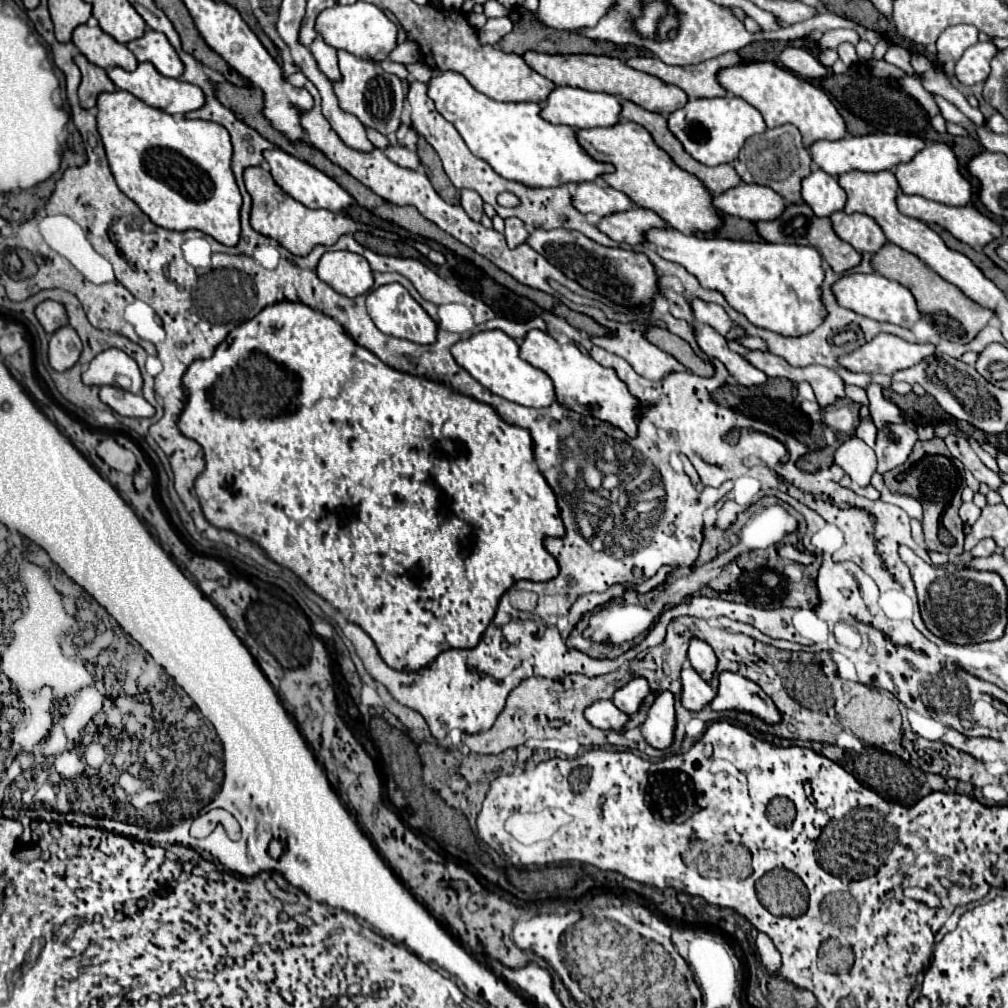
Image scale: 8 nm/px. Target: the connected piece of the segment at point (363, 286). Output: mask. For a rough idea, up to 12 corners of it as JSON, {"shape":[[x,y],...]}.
{"shape":[[327,250],[317,276],[347,298],[367,294],[373,272],[353,252]]}

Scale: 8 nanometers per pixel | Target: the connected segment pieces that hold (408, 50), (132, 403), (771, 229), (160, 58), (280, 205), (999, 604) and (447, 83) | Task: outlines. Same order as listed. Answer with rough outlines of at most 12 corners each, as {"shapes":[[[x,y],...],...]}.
{"shapes":[[[413,42],[399,44],[389,60],[399,64],[419,62],[419,46]],[[101,386],[99,398],[121,416],[151,418],[141,394]],[[789,204],[775,220],[755,224],[765,242],[805,244],[845,272],[859,264],[827,218]],[[145,30],[127,48],[137,62],[151,62],[159,74],[179,78],[183,64],[169,40]],[[245,168],[253,230],[291,254],[333,246],[351,218],[311,210]],[[899,548],[925,626],[953,644],[997,640],[993,572],[933,566]],[[461,74],[427,94],[467,148],[527,186],[597,180],[571,126]]]}

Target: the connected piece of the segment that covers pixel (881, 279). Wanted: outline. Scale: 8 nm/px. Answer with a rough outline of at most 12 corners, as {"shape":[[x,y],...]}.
{"shape":[[847,274],[835,300],[861,316],[909,328],[913,294],[881,274]]}

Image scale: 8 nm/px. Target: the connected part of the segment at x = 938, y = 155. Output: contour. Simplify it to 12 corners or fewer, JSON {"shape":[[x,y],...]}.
{"shape":[[927,144],[895,174],[903,194],[969,204],[947,144]]}

